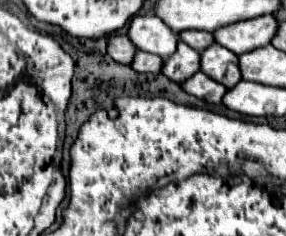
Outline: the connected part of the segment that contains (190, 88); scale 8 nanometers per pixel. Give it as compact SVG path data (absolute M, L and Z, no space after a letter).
M196 71L196 75L192 75L184 83L180 83L180 87L184 87L184 91L188 91L190 95L204 99L208 103L216 103L216 105L222 101L224 91L226 91L220 83L216 83L214 79L210 79L202 71Z

